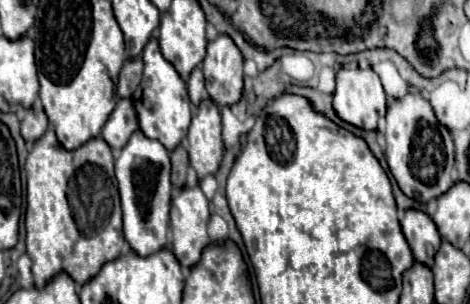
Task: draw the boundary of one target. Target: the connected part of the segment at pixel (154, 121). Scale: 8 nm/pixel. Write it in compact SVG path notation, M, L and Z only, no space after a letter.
M152 36L150 42L144 46L142 60L144 60L142 82L132 96L134 108L138 112L140 130L148 138L162 142L168 150L174 150L182 142L182 138L186 136L186 130L188 130L188 124L192 118L192 102L188 98L186 82L176 72L176 68L162 56L160 46L158 46L158 38Z

